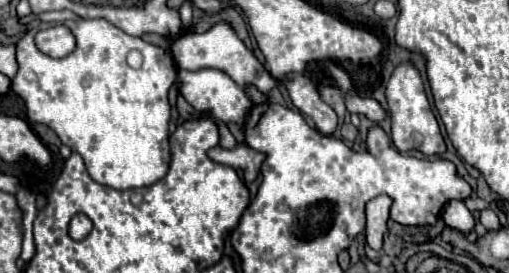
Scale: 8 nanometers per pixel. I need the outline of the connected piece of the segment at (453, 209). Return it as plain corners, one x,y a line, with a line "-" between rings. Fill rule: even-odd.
450,201
446,205
446,209
442,211
442,219
448,227
458,229
460,233
468,235
474,231
474,221
472,221
472,213
468,211
468,207
462,201

